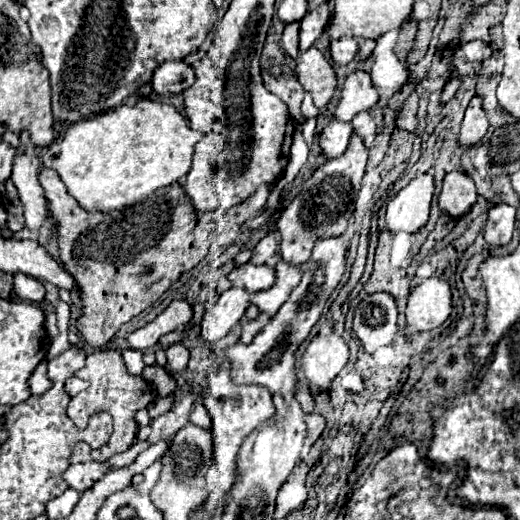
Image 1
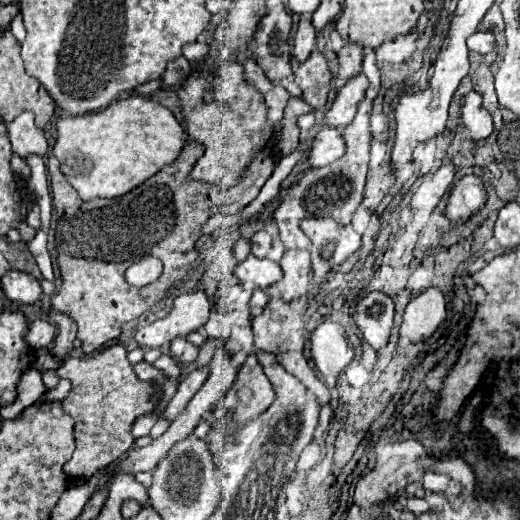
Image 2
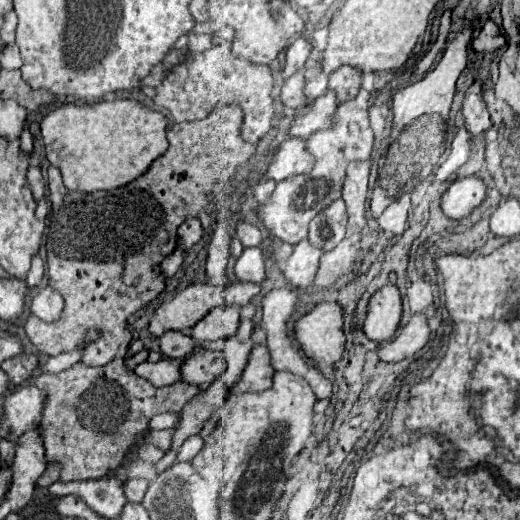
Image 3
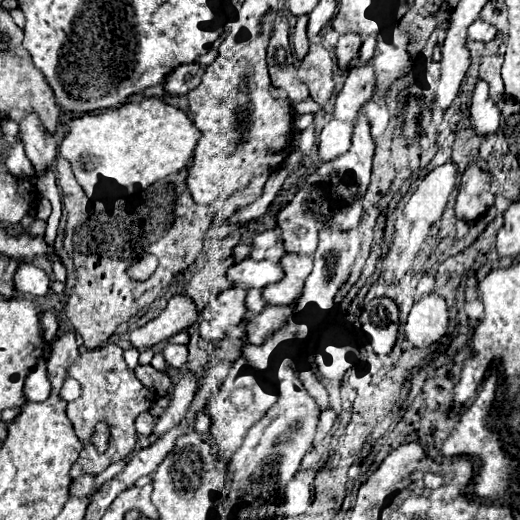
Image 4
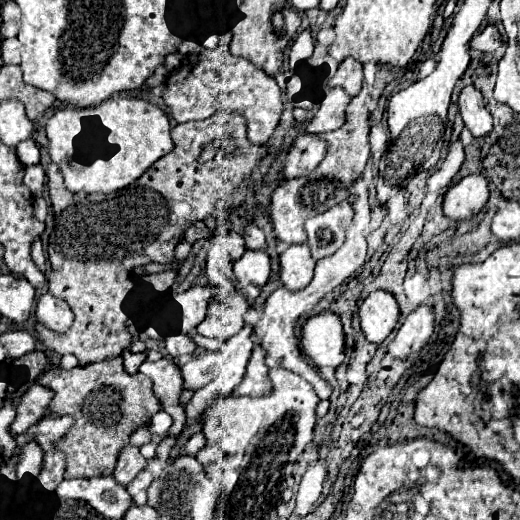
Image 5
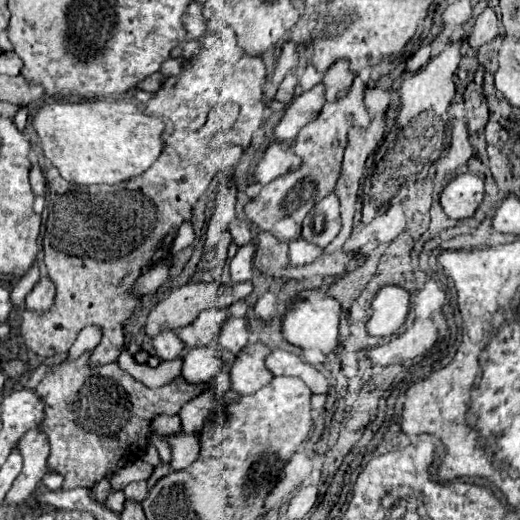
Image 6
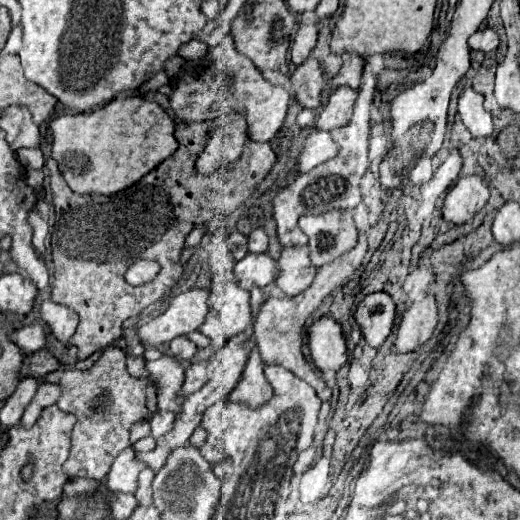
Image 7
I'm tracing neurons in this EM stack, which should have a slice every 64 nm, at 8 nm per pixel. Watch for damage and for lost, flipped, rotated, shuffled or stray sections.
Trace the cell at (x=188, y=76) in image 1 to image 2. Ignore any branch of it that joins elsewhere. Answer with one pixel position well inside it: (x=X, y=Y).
(x=178, y=71)

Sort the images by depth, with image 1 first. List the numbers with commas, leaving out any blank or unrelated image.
1, 4, 2, 7, 5, 3, 6

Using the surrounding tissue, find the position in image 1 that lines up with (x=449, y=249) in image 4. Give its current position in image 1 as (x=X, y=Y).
(x=439, y=241)

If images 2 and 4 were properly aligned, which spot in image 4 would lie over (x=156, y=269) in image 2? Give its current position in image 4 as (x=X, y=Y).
(x=150, y=267)

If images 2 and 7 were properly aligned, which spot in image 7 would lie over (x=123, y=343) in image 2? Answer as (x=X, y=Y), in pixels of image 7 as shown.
(x=123, y=343)

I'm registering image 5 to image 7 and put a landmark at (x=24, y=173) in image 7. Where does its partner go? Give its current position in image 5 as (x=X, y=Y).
(x=24, y=173)

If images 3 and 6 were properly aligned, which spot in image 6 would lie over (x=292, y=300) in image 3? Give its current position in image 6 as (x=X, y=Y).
(x=282, y=300)

